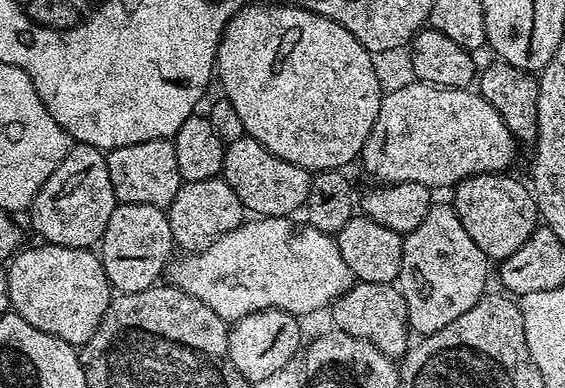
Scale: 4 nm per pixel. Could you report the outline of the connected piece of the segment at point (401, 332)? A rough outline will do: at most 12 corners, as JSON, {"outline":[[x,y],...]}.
{"outline":[[355,282],[333,301],[332,327],[384,356],[411,347],[396,283]]}

